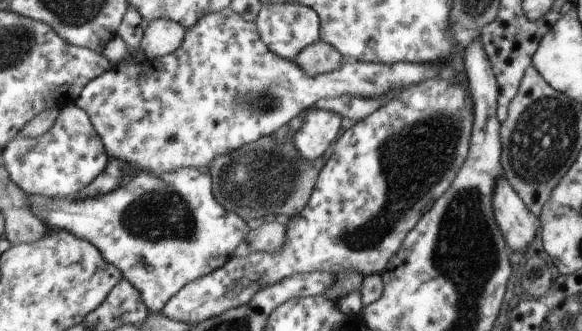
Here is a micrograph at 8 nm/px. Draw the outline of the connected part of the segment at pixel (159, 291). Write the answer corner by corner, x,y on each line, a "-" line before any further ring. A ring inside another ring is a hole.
187,167
175,173
165,173
161,177
135,175
131,181
123,186
119,185
111,193
85,199
40,201
39,195
29,195
27,205
31,207
31,213
49,227
67,231
95,245
101,257
119,269
123,279
141,293
149,312
157,314
185,285
215,272
215,269
221,269
229,259
237,255
235,249
238,249
251,231
248,223
239,215
226,211
219,205
212,190
209,167

